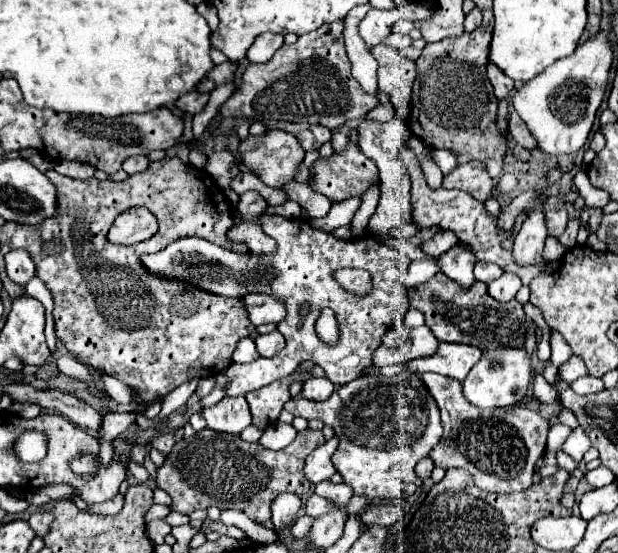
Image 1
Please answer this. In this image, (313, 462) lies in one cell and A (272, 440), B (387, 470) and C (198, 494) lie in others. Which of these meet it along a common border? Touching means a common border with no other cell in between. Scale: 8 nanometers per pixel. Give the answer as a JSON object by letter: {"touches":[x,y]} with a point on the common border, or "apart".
{"A":"apart","B":{"touches":[333,454]},"C":{"touches":[305,460]}}

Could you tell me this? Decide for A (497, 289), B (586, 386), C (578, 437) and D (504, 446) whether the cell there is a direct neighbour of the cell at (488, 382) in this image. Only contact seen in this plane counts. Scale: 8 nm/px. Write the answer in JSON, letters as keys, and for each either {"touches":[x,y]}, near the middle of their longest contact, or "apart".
{"A":"apart","B":"apart","C":"apart","D":{"touches":[484,408]}}

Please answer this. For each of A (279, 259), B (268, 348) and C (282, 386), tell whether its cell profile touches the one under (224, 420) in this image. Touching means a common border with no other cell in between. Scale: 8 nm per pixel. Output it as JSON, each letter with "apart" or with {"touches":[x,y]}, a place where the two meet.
{"A":{"touches":[234,395]},"B":"apart","C":{"touches":[249,409]}}

